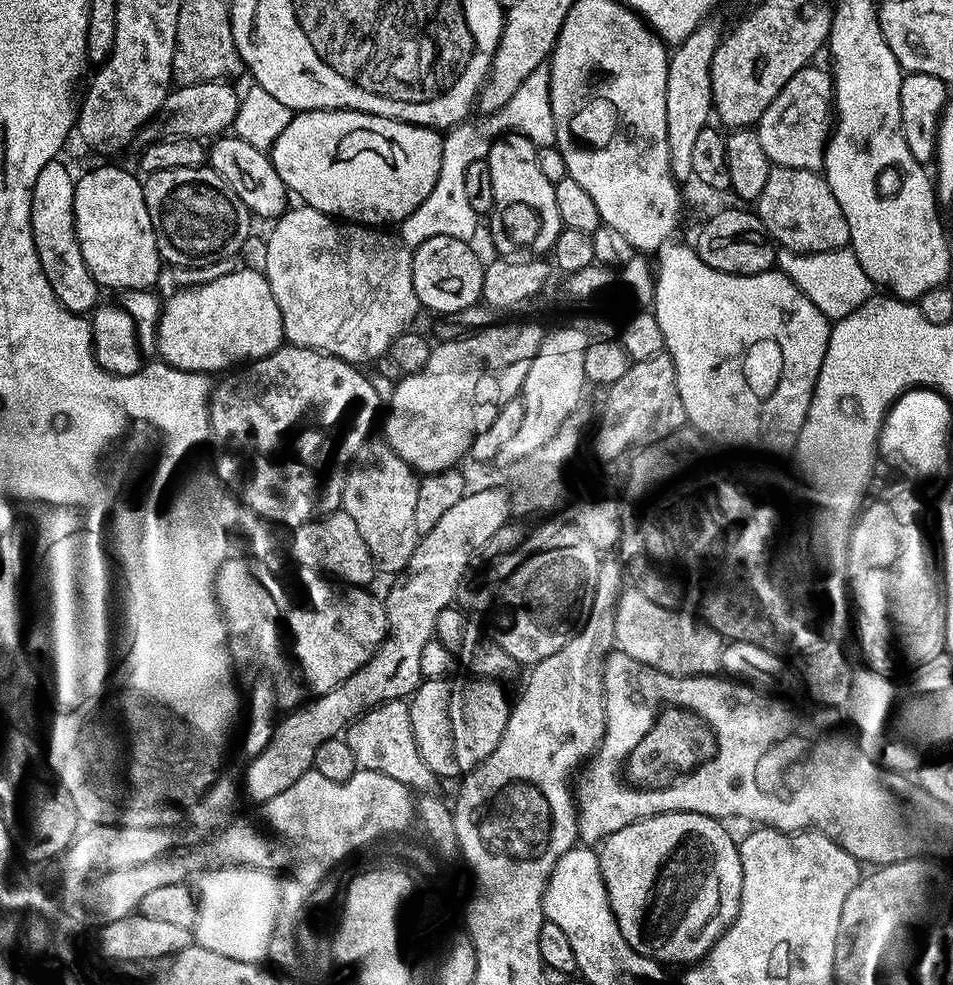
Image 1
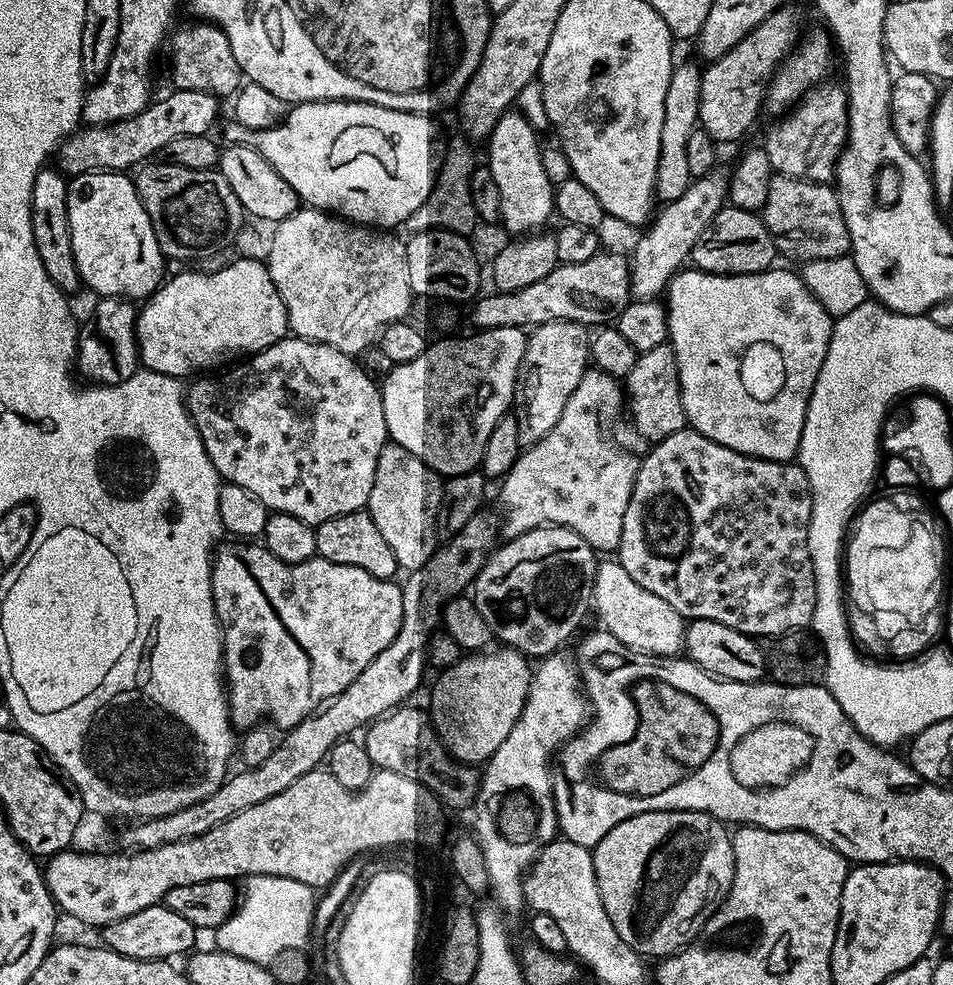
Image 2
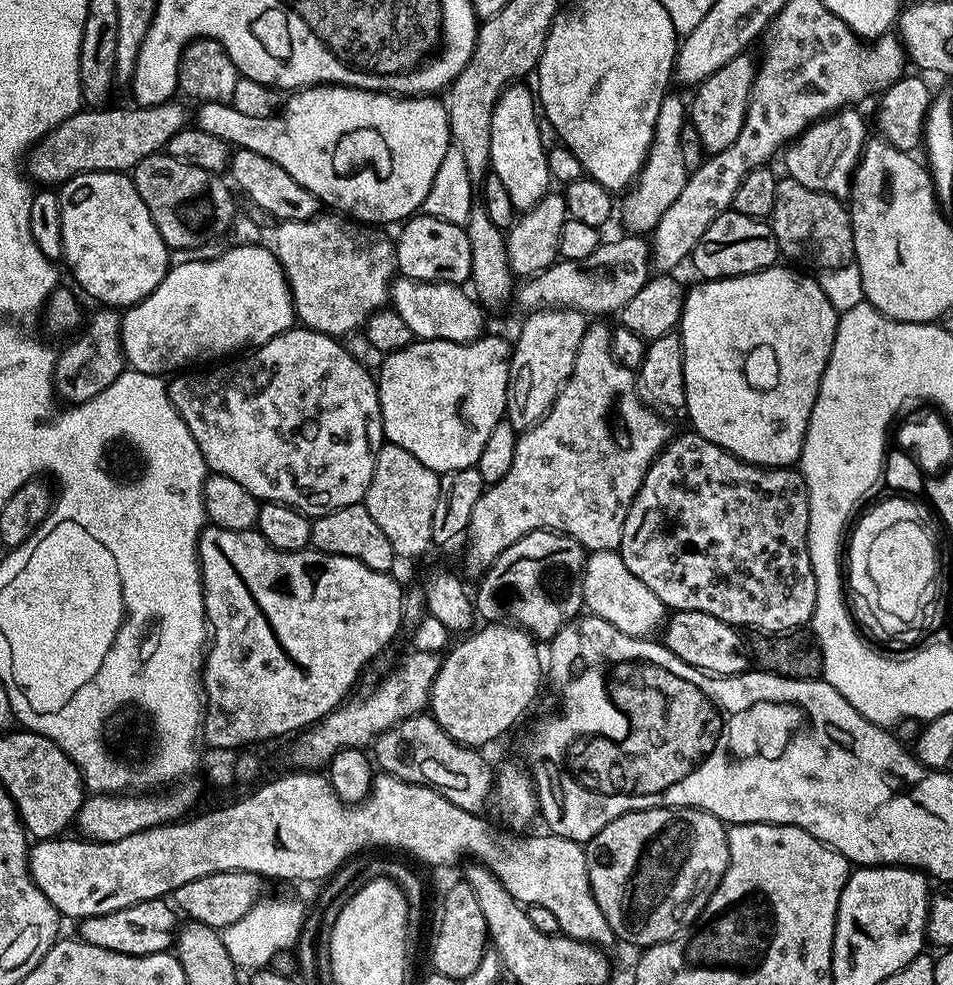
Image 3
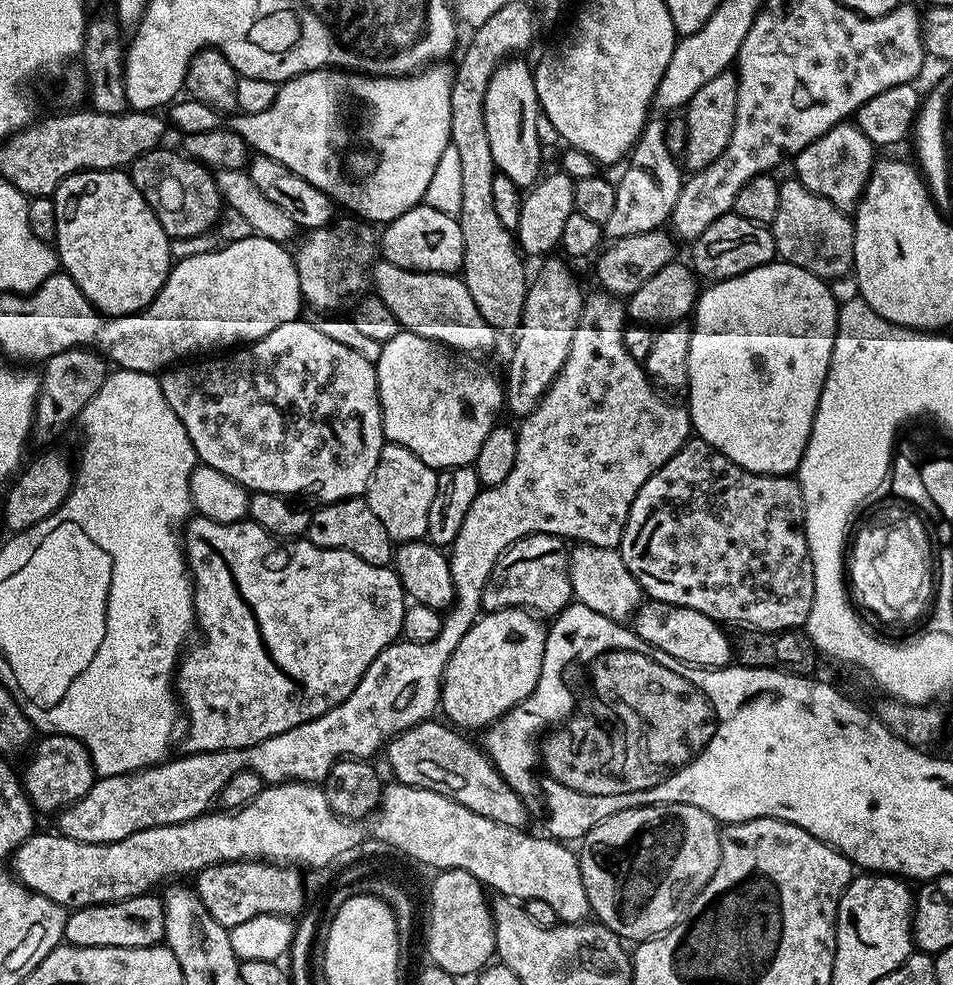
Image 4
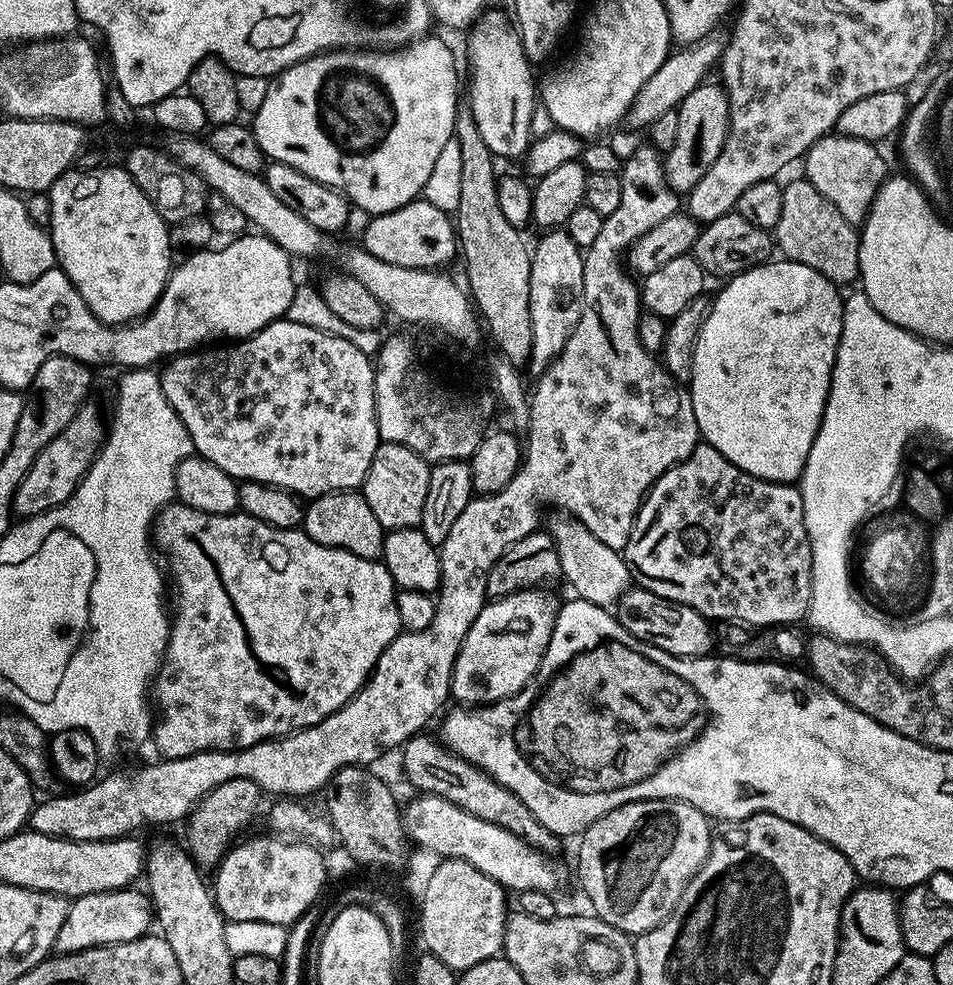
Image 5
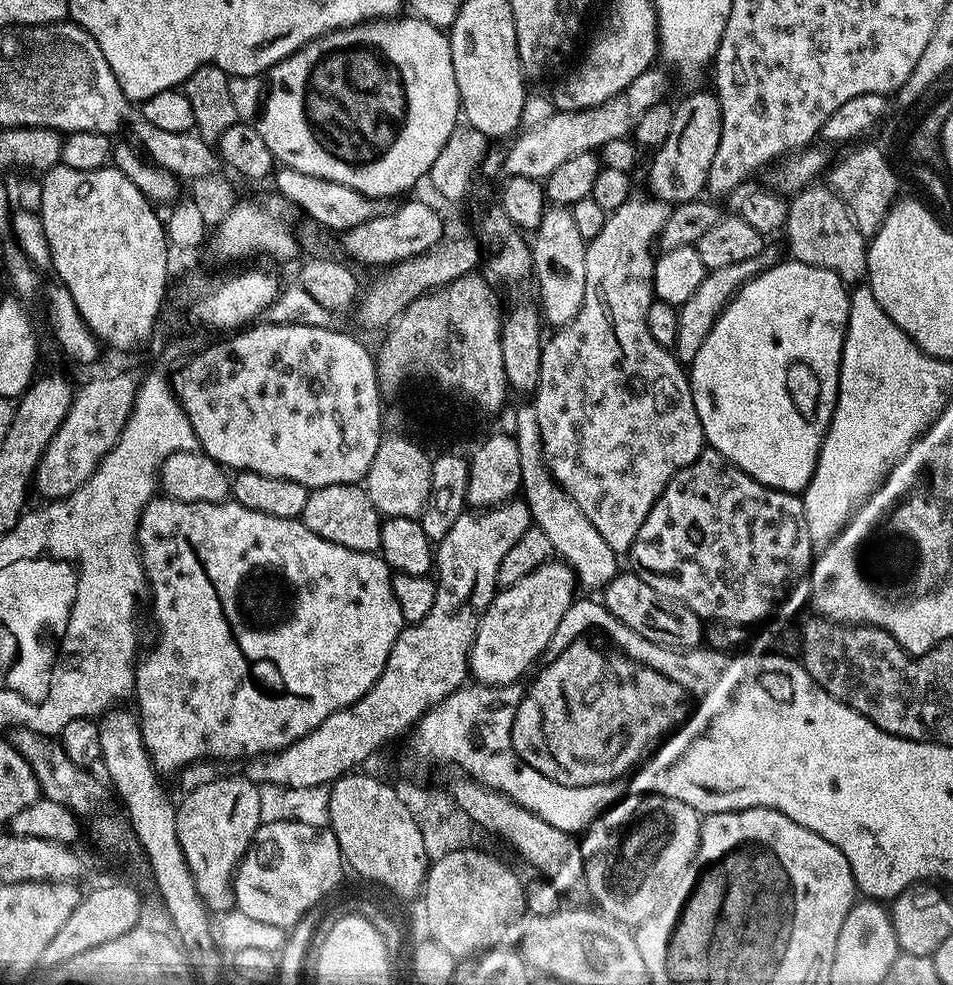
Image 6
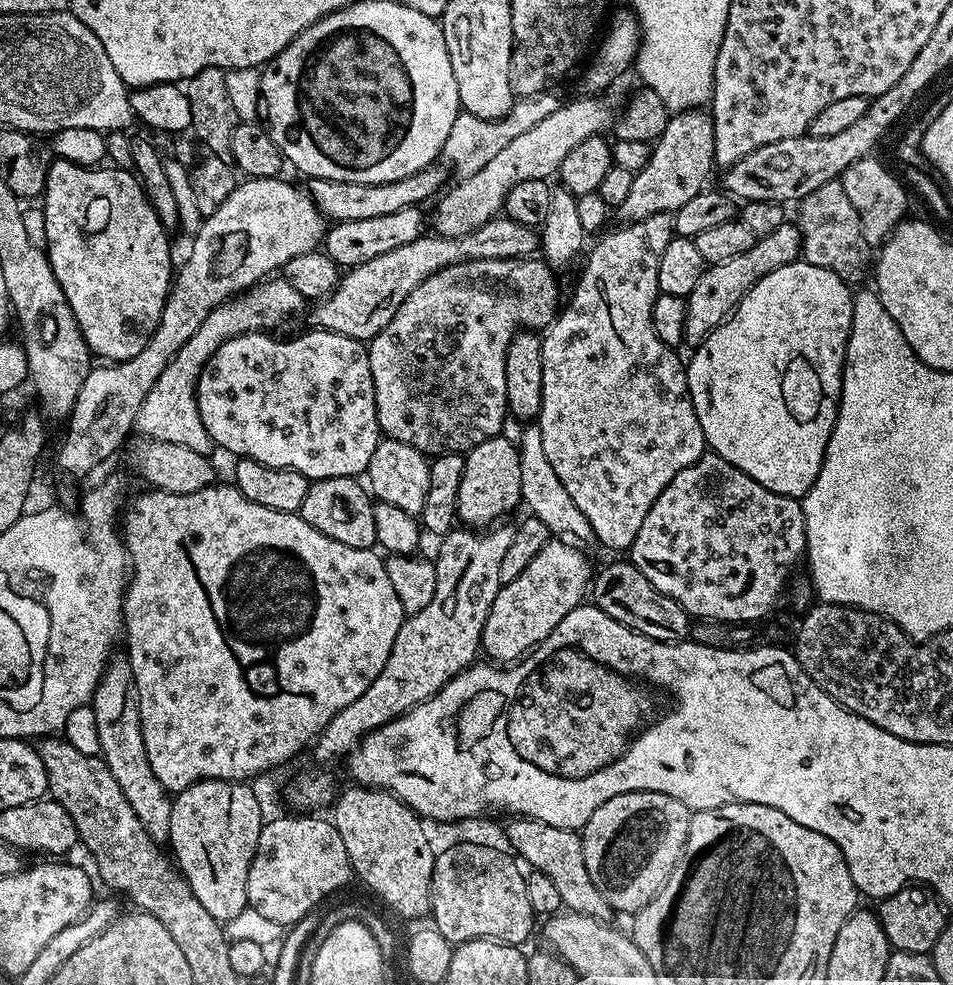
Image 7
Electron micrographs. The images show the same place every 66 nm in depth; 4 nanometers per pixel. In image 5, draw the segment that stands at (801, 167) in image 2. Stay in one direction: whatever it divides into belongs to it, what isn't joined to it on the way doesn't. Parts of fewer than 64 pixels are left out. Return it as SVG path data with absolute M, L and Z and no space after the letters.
M839 134L823 136L802 158L803 175L834 206L838 206L838 214L846 218L846 222L860 226L868 215L868 207L874 202L876 192L886 179L884 160L880 157L881 149L877 145Z

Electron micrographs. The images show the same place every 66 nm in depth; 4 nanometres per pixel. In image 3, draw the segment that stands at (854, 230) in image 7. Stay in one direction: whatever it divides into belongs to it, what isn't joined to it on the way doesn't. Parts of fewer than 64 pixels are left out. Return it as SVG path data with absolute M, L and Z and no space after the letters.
M780 178L770 223L781 257L793 265L823 274L855 261L852 213L845 201L838 200L835 196L810 190L810 186L802 186L802 182Z

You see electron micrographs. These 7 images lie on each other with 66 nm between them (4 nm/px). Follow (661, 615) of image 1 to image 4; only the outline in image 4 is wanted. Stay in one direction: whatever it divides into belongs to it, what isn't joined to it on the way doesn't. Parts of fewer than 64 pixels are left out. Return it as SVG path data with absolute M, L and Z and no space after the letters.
M577 543L568 557L573 597L579 603L590 606L598 614L611 620L627 621L642 603L639 582L626 570L619 551L614 548L596 548L593 544Z

